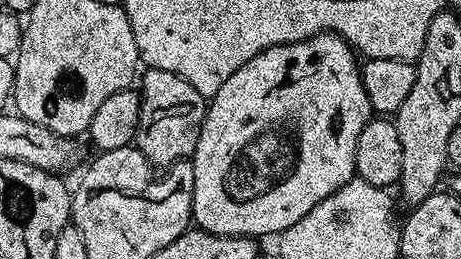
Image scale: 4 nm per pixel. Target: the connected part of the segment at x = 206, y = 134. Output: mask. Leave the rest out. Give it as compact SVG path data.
M317 34L308 40L300 40L283 46L270 46L264 52L252 56L244 68L236 68L224 84L220 84L220 92L209 99L206 107L206 119L200 128L200 140L194 149L194 191L192 192L192 222L199 230L207 230L220 236L240 236L262 240L265 234L277 236L282 231L292 228L300 216L308 216L320 200L332 196L344 184L356 177L356 143L360 141L360 132L369 124L372 117L370 101L366 86L362 82L360 58L354 47L349 46L339 34Z

